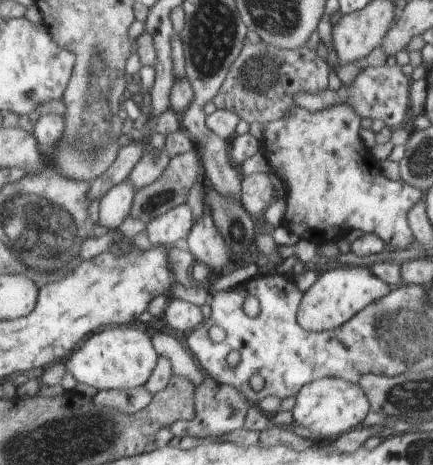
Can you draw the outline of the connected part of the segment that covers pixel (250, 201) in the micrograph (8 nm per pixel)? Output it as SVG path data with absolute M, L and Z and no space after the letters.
M250 174L241 180L242 207L255 218L268 208L274 199L274 186L270 178L263 174Z

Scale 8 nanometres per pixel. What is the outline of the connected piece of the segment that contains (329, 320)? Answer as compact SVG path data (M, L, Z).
M369 267L334 268L322 274L305 293L297 313L297 322L310 332L335 330L351 321L358 313L366 309L366 306L373 305L374 302L386 297L388 292L391 292L388 283L377 278Z

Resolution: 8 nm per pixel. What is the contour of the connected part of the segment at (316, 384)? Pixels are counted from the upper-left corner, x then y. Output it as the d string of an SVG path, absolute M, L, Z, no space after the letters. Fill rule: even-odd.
M329 377L310 382L296 394L296 402L291 412L296 424L308 428L318 441L329 443L336 440L336 436L340 436L342 432L356 428L366 418L368 410L368 398L358 383Z

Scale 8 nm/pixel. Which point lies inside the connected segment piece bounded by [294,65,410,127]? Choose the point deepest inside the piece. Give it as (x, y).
(387, 101)

